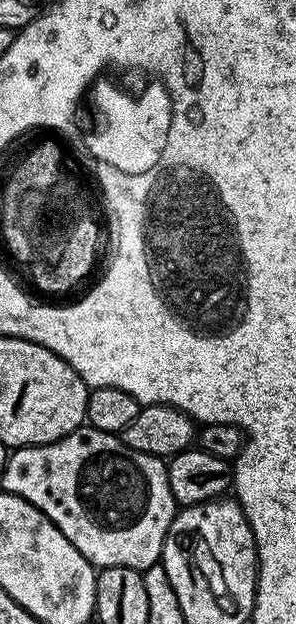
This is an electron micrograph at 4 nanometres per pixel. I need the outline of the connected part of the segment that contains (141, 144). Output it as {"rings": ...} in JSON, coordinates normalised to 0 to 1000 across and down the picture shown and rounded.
{"rings":[[[341,123],[311,135],[304,159],[334,188],[328,210],[294,223],[304,245],[351,266],[395,269],[402,276],[490,277],[544,255],[547,236],[568,218],[571,165],[537,139],[510,139],[483,155],[456,159],[446,147]]]}

